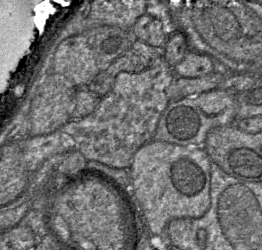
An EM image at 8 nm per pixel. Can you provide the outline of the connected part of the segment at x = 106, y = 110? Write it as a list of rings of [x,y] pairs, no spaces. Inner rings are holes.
[[[161,50],[161,57],[159,60],[149,68],[146,68],[144,71],[140,73],[127,73],[127,72],[120,72],[114,82],[114,85],[111,89],[111,91],[104,97],[100,98],[100,102],[97,106],[97,108],[88,116],[82,118],[82,119],[70,119],[66,124],[64,124],[62,127],[57,129],[56,131],[43,136],[28,136],[23,142],[22,142],[22,167],[23,169],[28,172],[32,173],[35,171],[45,160],[48,158],[65,153],[65,152],[71,152],[71,151],[77,151],[80,152],[87,161],[97,161],[104,165],[107,165],[112,168],[119,168],[119,169],[126,169],[131,165],[132,158],[135,154],[135,152],[142,147],[144,144],[149,142],[150,140],[154,139],[154,134],[157,128],[158,121],[164,112],[164,110],[167,108],[169,104],[169,99],[167,97],[167,88],[172,84],[172,82],[175,79],[175,73],[174,69],[167,63],[165,58],[162,56],[162,50]]]

